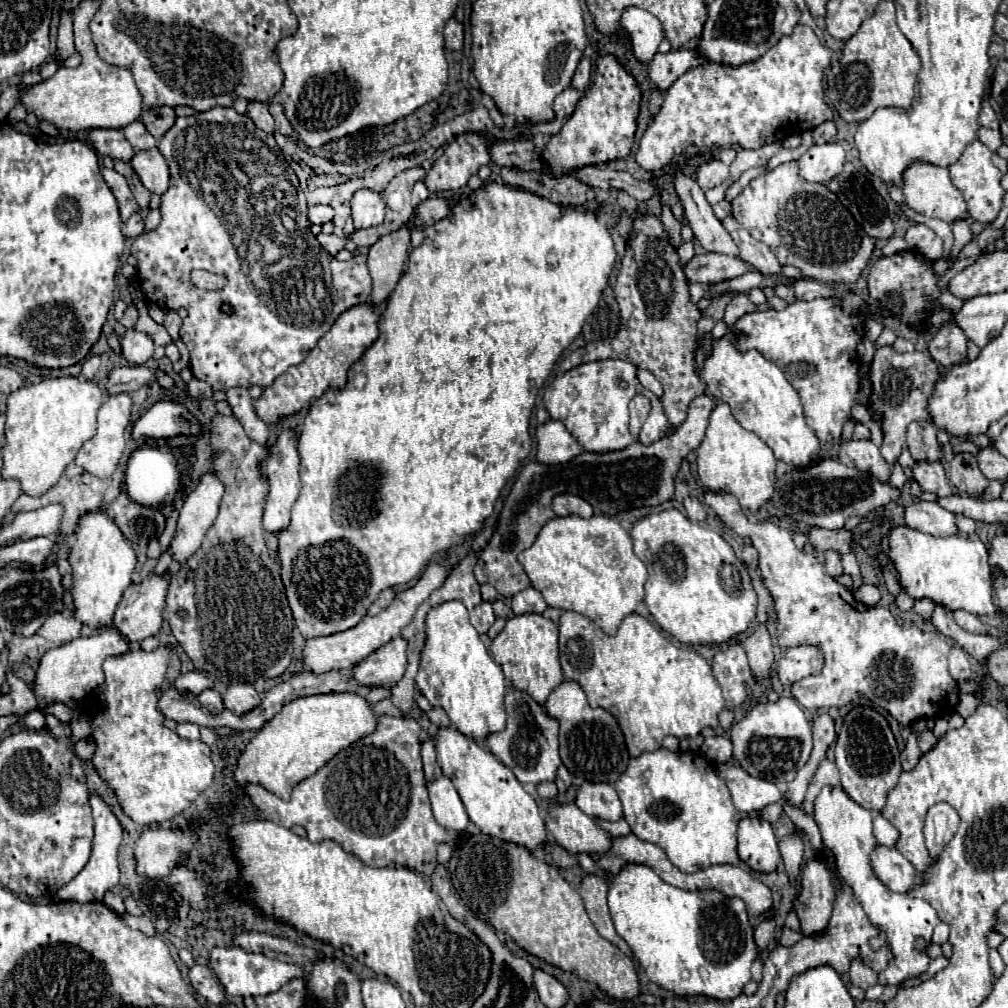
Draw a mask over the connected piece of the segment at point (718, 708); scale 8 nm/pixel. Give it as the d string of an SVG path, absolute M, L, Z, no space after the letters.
M562 612L558 620L560 636L560 664L566 680L574 680L582 686L592 708L604 708L616 716L616 722L622 728L628 752L632 758L642 752L656 750L662 744L664 736L676 738L696 738L706 726L718 728L718 714L724 710L726 702L722 690L712 676L710 664L700 658L694 650L676 644L666 638L654 624L638 614L630 614L618 628L616 636L604 634L590 618L578 612Z

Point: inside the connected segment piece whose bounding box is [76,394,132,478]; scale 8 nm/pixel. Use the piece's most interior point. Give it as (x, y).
(99, 456)

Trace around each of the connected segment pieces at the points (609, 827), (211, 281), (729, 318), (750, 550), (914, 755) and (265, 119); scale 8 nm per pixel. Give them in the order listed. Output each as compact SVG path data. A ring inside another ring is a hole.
M594 818L594 820L596 820L598 825L600 825L602 829L606 830L612 837L625 836L631 832L630 826L624 819L614 823L606 822L599 818Z
M193 270L190 278L196 287L203 290L221 289L227 283L227 279L224 276L212 274L205 270Z
M734 296L732 302L726 306L724 322L730 326L730 324L734 324L738 318L742 318L750 310L754 310L754 304L748 300L748 296Z
M746 544L744 550L742 550L742 558L744 558L744 564L750 566L750 568L756 568L758 566L758 552L752 544Z
M910 734L908 742L906 742L906 748L904 748L904 752L900 754L902 770L904 770L904 772L910 772L910 770L918 764L920 756L922 756L922 752L920 752L920 748L918 748L918 740L916 740L914 734Z
M248 102L248 118L252 118L252 122L264 130L264 132L272 132L274 130L274 120L268 112L268 104L266 102Z

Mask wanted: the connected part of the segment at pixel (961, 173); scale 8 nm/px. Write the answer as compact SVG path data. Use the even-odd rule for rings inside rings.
M974 140L970 146L966 146L960 160L952 164L948 170L954 186L964 194L972 220L992 222L1002 208L1002 196L1004 196L1004 190L1000 188L1002 172L992 164L992 152L980 140Z

